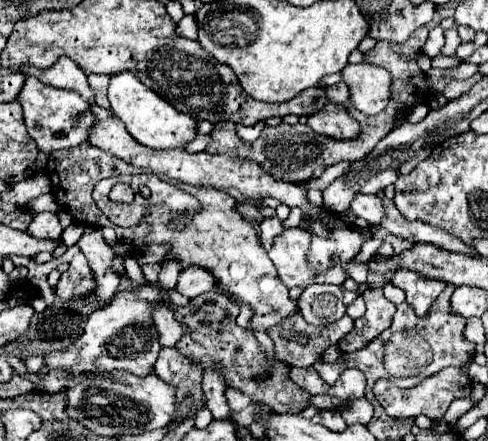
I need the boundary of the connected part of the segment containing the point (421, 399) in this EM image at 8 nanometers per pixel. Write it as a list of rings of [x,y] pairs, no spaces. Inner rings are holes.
[[[443,368],[437,374],[425,378],[421,384],[407,388],[407,390],[401,390],[401,388],[393,386],[389,380],[381,378],[373,386],[373,394],[391,418],[415,418],[415,416],[423,414],[431,420],[441,420],[453,400],[467,398],[471,394],[471,380],[469,380],[469,374],[463,372],[461,368]]]

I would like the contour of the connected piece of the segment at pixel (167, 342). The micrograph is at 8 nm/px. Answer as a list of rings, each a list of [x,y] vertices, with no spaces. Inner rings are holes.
[[[155,306],[153,312],[155,328],[159,332],[161,346],[175,346],[183,334],[187,334],[187,328],[175,320],[175,310],[169,306]]]

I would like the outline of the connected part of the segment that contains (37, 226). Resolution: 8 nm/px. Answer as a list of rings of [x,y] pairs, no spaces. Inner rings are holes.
[[[39,212],[35,214],[33,222],[29,224],[27,232],[35,238],[41,238],[41,240],[61,240],[61,224],[59,224],[59,218],[57,214],[53,212]]]

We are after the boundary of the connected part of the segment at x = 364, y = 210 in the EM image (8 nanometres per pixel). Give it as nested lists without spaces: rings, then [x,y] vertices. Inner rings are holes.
[[[357,194],[355,200],[351,202],[351,210],[367,220],[369,224],[381,224],[385,218],[385,210],[383,210],[383,202],[377,196],[367,196],[367,194]]]

